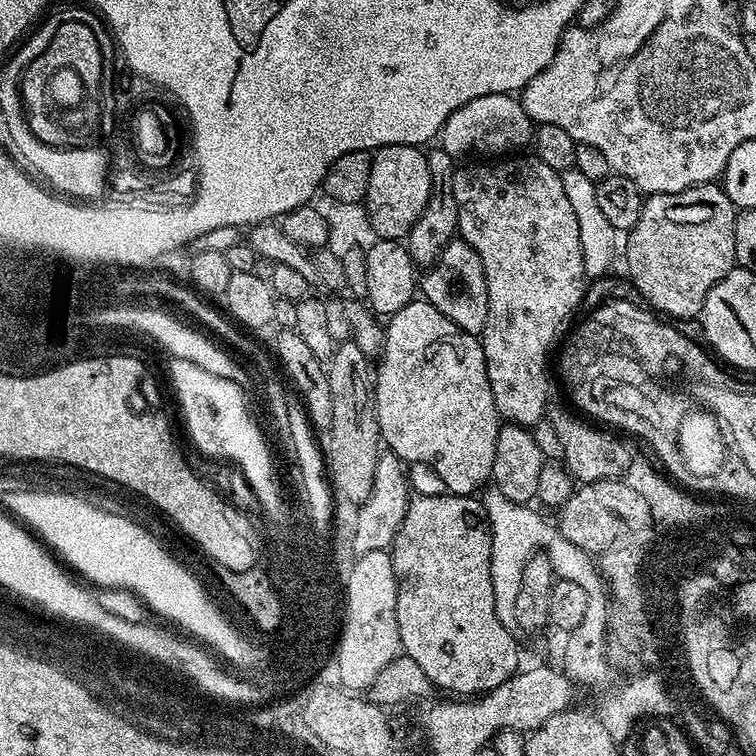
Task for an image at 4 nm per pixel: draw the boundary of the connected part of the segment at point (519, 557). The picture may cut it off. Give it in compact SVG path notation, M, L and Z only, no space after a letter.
M495 486L489 487L483 493L482 503L484 513L488 515L488 525L492 531L490 582L494 582L494 610L503 624L512 626L516 624L518 590L522 586L522 570L528 559L537 555L538 552L533 547L533 542L538 535L536 514L533 507L510 502L510 498L506 498L506 494L502 494Z

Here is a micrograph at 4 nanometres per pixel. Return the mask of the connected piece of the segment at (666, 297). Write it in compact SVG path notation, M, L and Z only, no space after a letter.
M719 183L699 184L693 188L687 188L681 192L653 192L645 199L644 205L640 207L640 213L635 224L631 225L628 236L628 245L623 245L622 256L624 252L624 260L628 263L627 279L630 281L635 295L649 309L655 310L657 313L663 314L665 317L674 318L672 316L684 316L683 318L699 317L702 306L706 302L706 294L710 294L710 290L721 280L726 278L726 274L730 274L730 270L737 267L736 255L734 254L734 222L736 221L737 209L730 202L730 198L725 194L723 187Z

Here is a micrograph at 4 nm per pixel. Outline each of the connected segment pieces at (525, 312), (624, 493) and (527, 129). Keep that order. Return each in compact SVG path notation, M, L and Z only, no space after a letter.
M524 154L519 158L504 158L499 162L480 162L484 164L472 164L469 168L457 167L454 171L454 202L458 202L458 236L459 239L465 240L470 247L476 251L478 258L482 258L482 270L486 274L486 294L488 295L488 317L486 318L486 326L482 333L482 343L484 346L484 357L486 358L486 374L490 378L490 390L494 394L494 406L498 409L501 417L509 424L519 424L521 426L533 426L534 424L540 422L546 416L549 411L548 408L548 351L552 347L557 347L558 341L573 327L574 319L572 320L572 315L575 314L576 308L578 309L583 305L584 302L584 289L586 287L586 275L583 268L583 252L582 252L582 241L579 237L578 230L578 220L575 218L574 209L570 206L570 201L566 198L566 191L563 185L563 178L561 173L554 171L550 166L546 166L546 162L542 162L534 154Z
M618 478L580 484L572 497L560 505L558 515L561 534L591 554L604 553L613 543L620 546L626 539L642 537L654 524L650 510L641 497L634 491L628 491L628 485Z
M486 94L482 98L474 98L474 102L466 102L450 118L446 118L438 137L439 147L447 150L454 158L460 158L463 152L481 152L484 158L500 158L505 154L516 154L533 143L534 122L526 114L515 95Z

